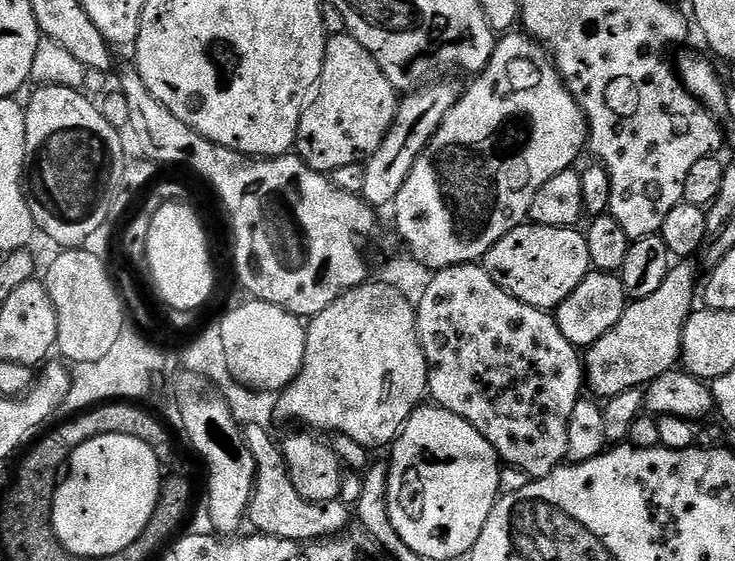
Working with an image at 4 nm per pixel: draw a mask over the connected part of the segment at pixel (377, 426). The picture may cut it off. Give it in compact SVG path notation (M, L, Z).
M365 282L359 284L356 288L350 288L337 298L330 306L326 306L326 310L322 310L317 316L311 317L310 323L307 325L307 336L305 338L305 360L302 362L301 370L292 383L279 393L280 412L288 420L301 420L303 427L308 430L315 430L317 433L339 434L341 436L349 436L354 438L354 442L358 442L364 448L375 450L385 444L391 445L396 437L400 435L400 431L404 428L404 423L412 417L413 412L421 407L422 401L425 399L428 390L428 363L426 362L426 354L420 345L418 338L418 330L416 329L416 310L414 305L406 300L396 289L384 284L383 282Z

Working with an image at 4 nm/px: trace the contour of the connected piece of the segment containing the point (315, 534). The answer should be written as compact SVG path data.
M260 422L249 423L244 428L246 446L250 446L250 454L254 454L254 462L256 463L256 488L252 492L252 506L250 509L250 524L256 527L253 529L265 536L277 536L283 540L299 540L301 542L335 538L341 535L349 527L348 519L350 521L353 519L353 509L349 505L343 504L340 499L332 500L329 504L315 504L306 498L302 498L302 494L298 494L298 490L294 490L294 486L288 477L288 467L284 461L283 447L262 425L256 423Z

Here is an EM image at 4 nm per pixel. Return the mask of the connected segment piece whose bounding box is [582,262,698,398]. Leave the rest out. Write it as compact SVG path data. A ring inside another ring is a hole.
M676 262L669 268L666 274L666 282L650 294L650 298L642 298L629 303L624 309L622 318L598 342L583 353L582 363L586 377L586 388L593 397L607 398L622 394L622 390L631 388L644 388L657 380L662 374L673 371L680 360L680 347L682 346L682 334L688 321L688 317L694 311L694 303L698 300L698 280L696 284L696 268L692 262Z

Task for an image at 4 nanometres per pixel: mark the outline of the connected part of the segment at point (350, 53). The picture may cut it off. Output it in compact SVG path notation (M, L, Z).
M351 34L329 39L324 55L324 69L314 99L305 107L296 135L295 155L306 162L315 172L331 174L342 166L367 161L382 146L383 139L391 130L398 105L398 89L382 74L378 62Z

